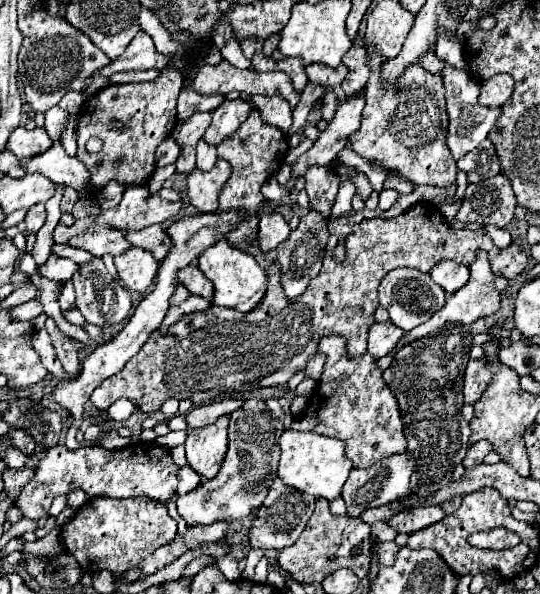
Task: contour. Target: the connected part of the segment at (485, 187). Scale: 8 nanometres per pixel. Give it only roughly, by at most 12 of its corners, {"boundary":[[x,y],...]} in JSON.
{"boundary":[[503,174],[467,186],[455,220],[505,228],[517,202]]}

